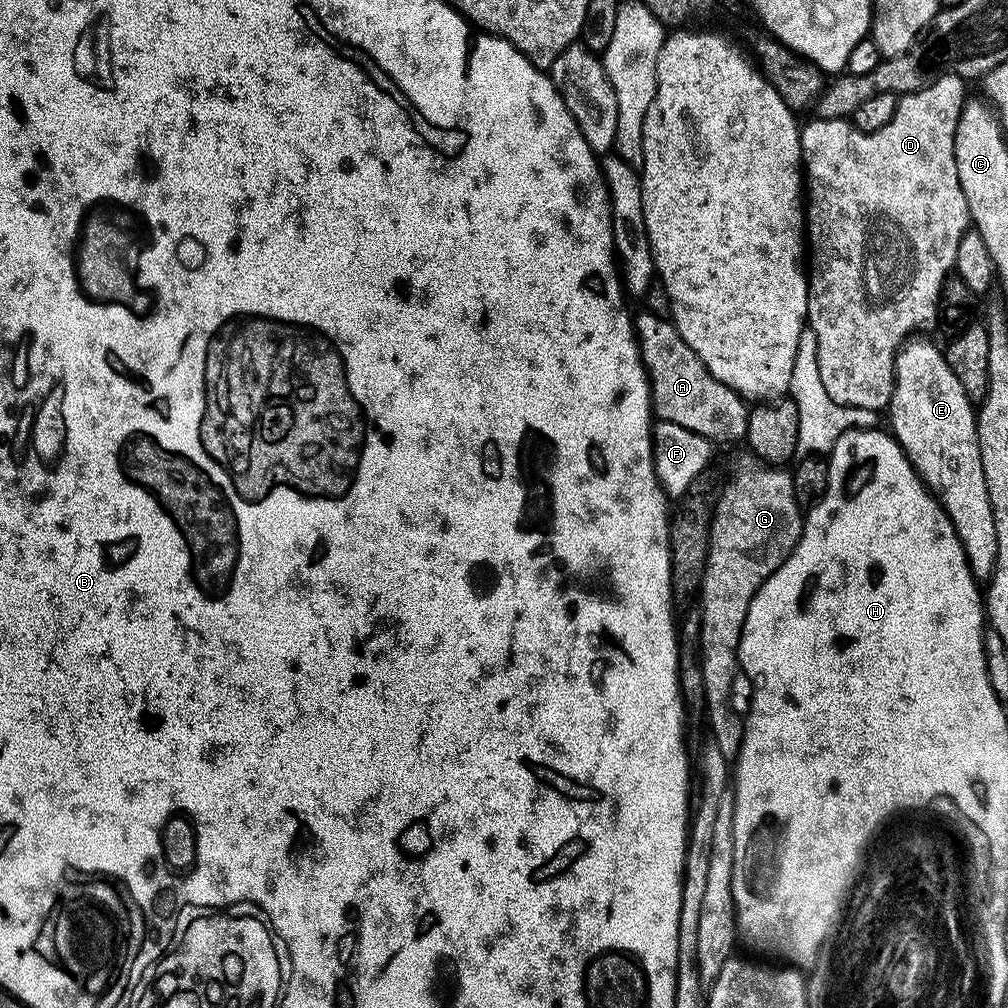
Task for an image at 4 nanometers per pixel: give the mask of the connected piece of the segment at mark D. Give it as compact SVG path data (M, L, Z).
M960 74L937 75L935 79L925 84L923 88L920 88L916 92L908 92L905 96L899 97L896 101L894 118L890 118L890 122L886 122L886 126L882 126L882 130L878 130L877 132L859 132L847 119L821 120L819 118L812 118L812 121L810 121L808 125L805 123L800 129L802 176L806 181L806 271L808 274L808 319L806 324L807 327L812 328L814 334L817 335L818 371L822 378L822 385L826 386L826 391L830 394L834 402L838 402L842 406L862 407L865 410L872 410L877 413L887 409L888 403L892 400L892 391L896 385L896 355L900 353L900 349L904 347L909 338L915 337L917 334L927 333L924 331L926 331L928 327L933 327L933 325L936 324L936 310L940 307L940 291L942 290L944 281L948 279L950 273L956 267L954 257L958 255L958 242L962 242L962 234L969 231L970 228L966 194L962 194L962 186L958 182L958 166L954 162L954 134L958 130L958 118L962 114L966 99L964 83L966 83L965 77Z

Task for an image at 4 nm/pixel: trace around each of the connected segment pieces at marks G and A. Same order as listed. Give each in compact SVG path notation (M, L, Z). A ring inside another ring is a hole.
M752 462L756 464L740 464L736 468L736 473L729 478L724 484L724 489L719 489L718 495L714 500L712 509L712 525L710 526L710 534L708 535L708 557L704 563L704 577L700 583L700 591L698 593L698 601L700 600L700 684L704 687L704 700L708 703L708 726L712 730L711 741L718 746L718 750L722 750L722 754L729 762L735 761L736 755L740 753L740 743L744 737L743 719L732 709L732 683L738 677L738 653L740 650L740 635L742 634L742 626L746 622L746 610L750 610L750 602L754 598L754 594L758 594L758 590L762 586L762 582L766 582L766 578L770 578L770 574L774 574L774 570L778 570L778 566L782 566L782 562L786 562L786 558L796 548L797 542L804 529L805 513L802 506L798 502L798 498L794 494L794 482L792 481L792 473L784 466L769 466L763 462Z
M641 310L635 313L636 343L640 345L640 360L644 363L644 369L648 375L648 385L652 391L652 411L659 419L666 422L675 422L678 426L686 426L694 434L702 434L702 438L711 440L717 445L732 444L735 440L743 441L748 435L749 401L739 396L730 386L718 382L706 366L702 366L702 358L682 342L675 324L671 319L656 316L653 312Z

